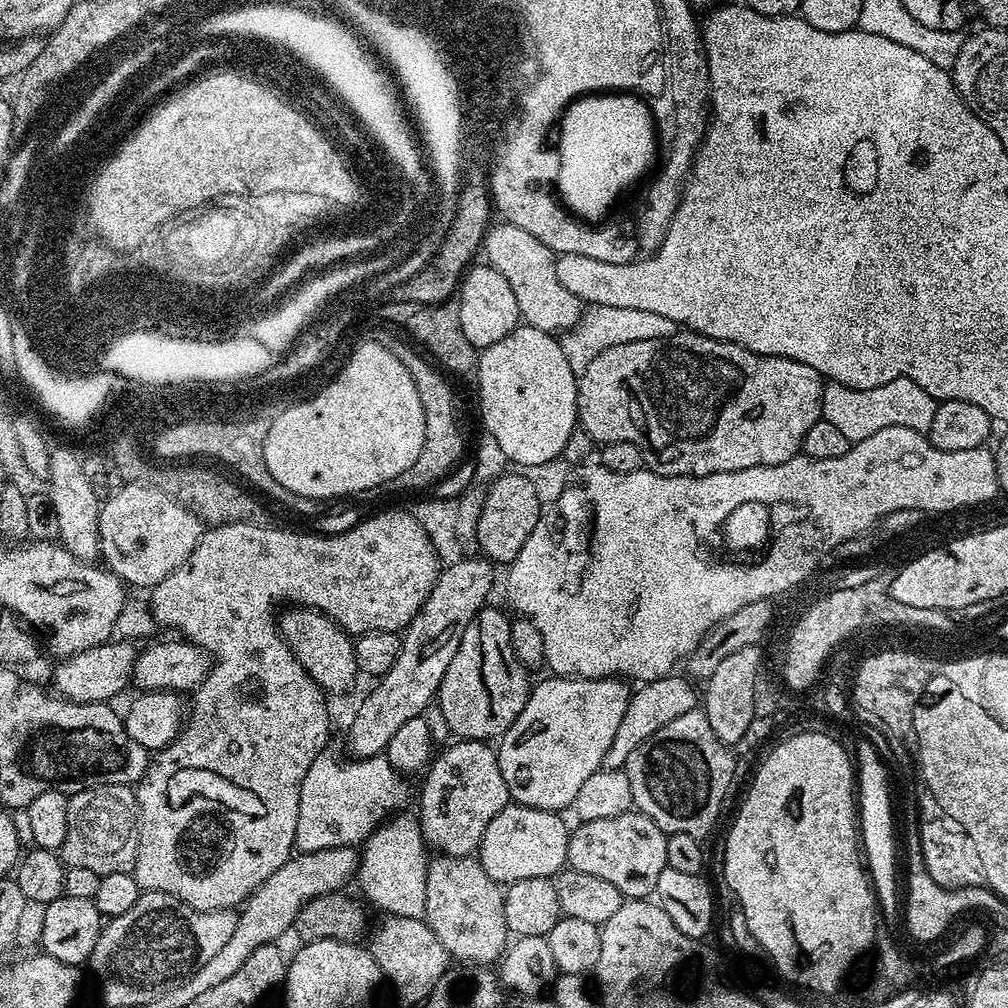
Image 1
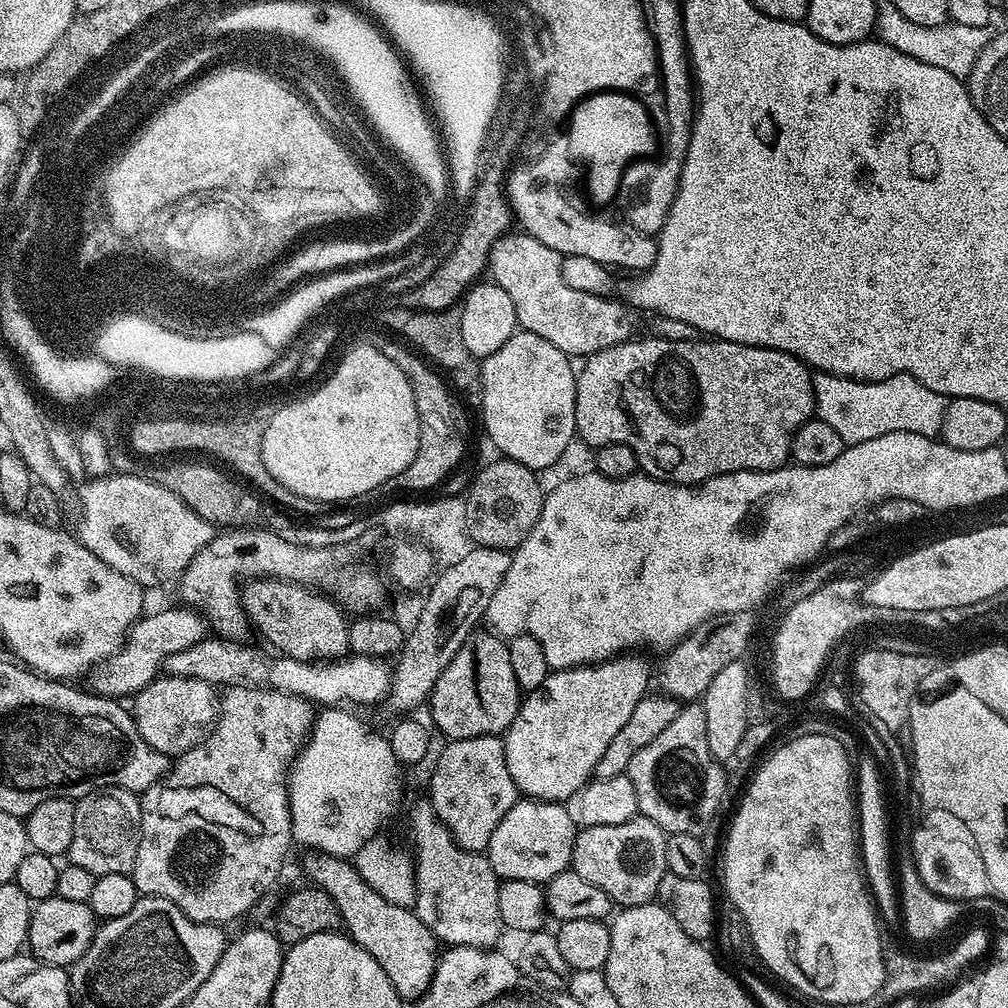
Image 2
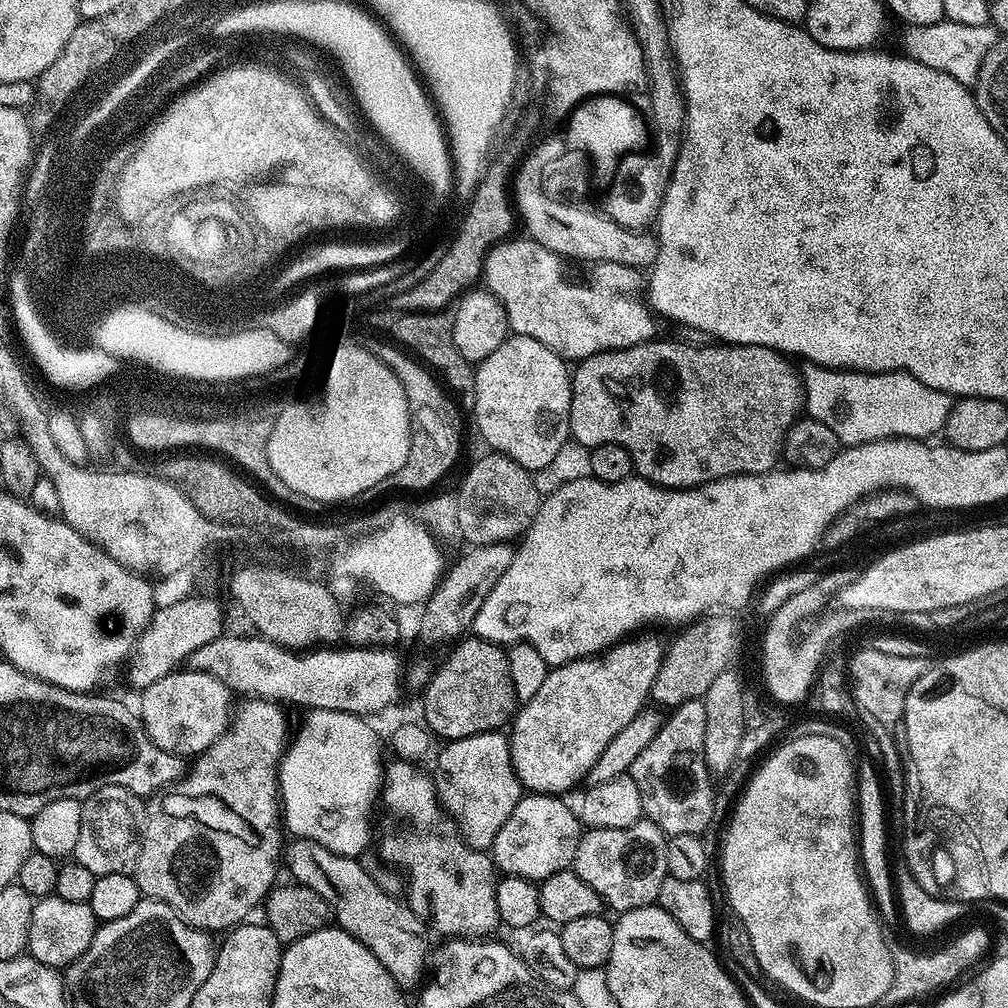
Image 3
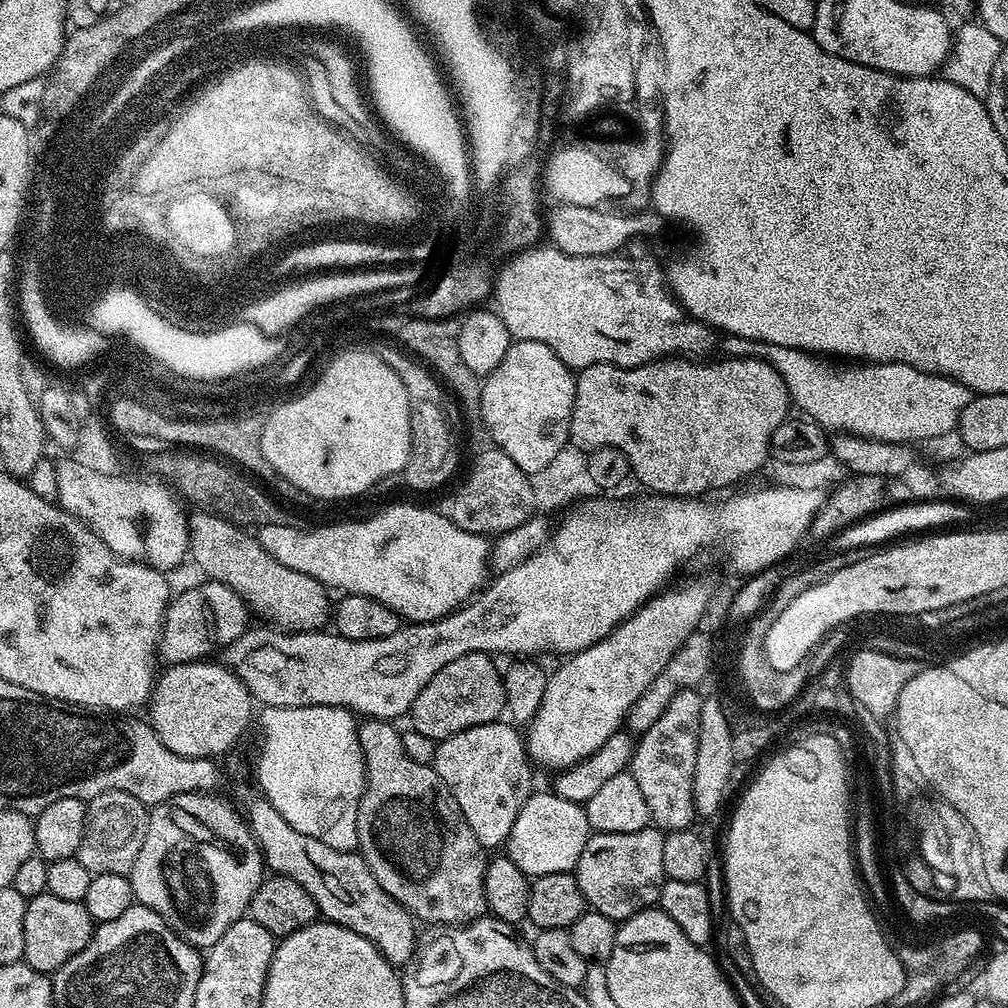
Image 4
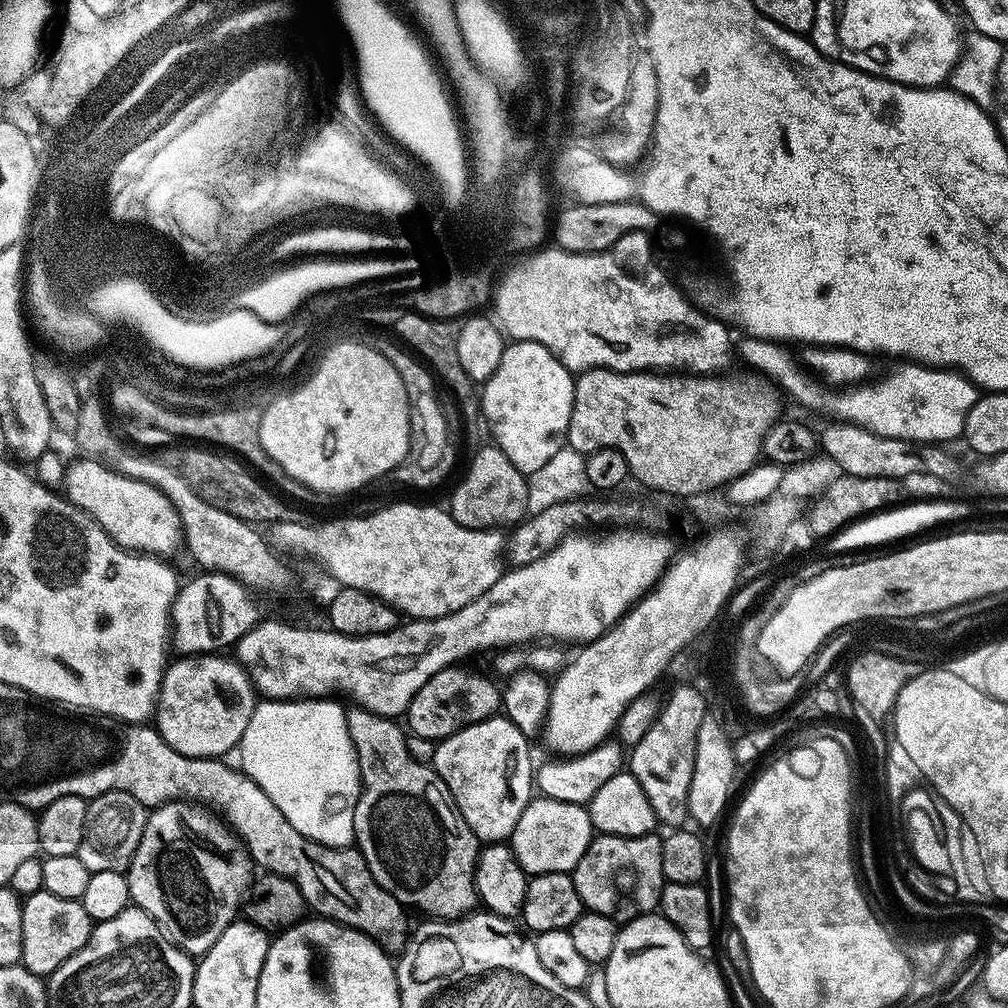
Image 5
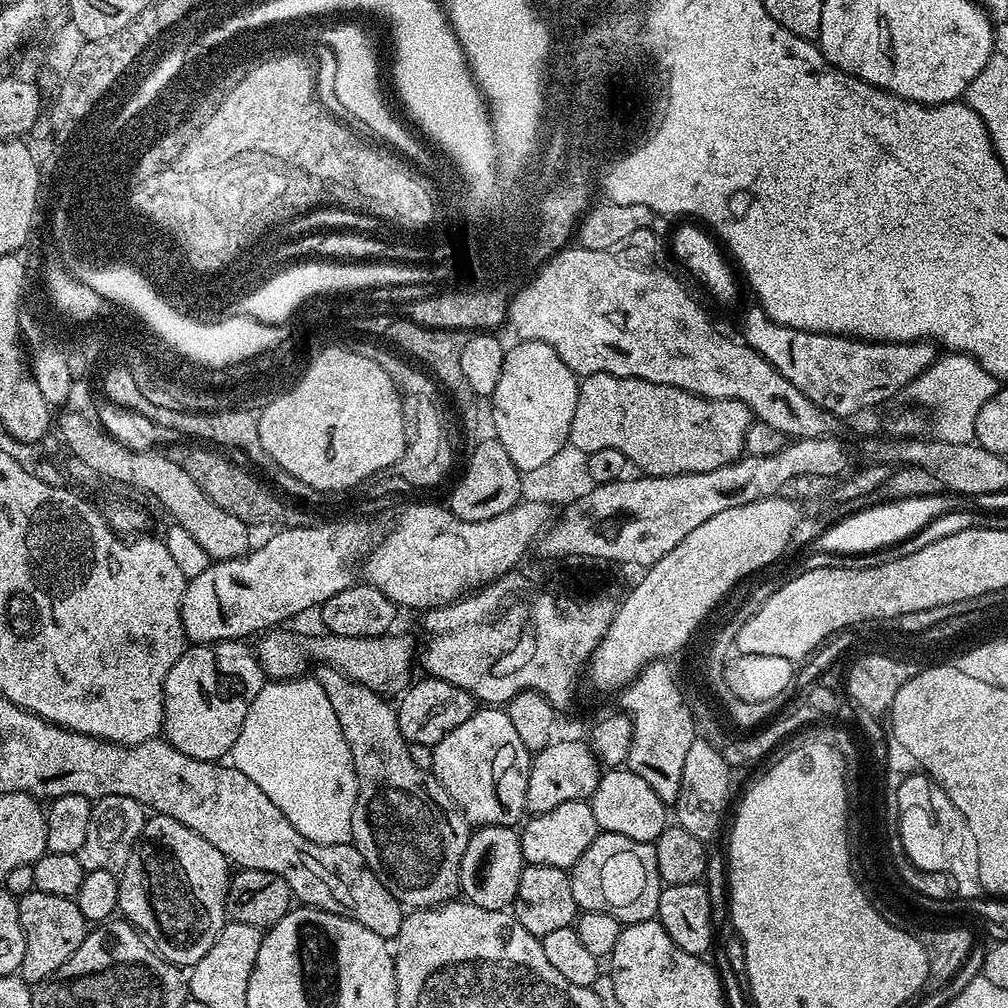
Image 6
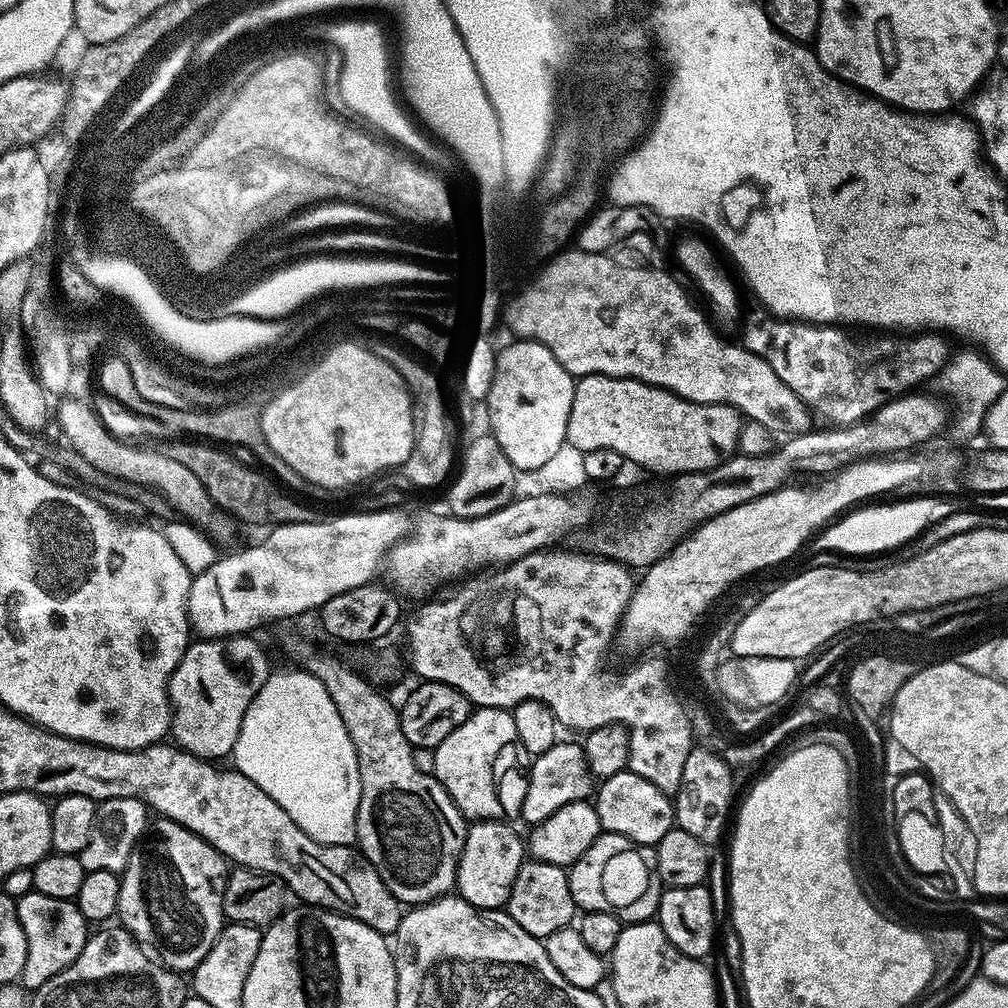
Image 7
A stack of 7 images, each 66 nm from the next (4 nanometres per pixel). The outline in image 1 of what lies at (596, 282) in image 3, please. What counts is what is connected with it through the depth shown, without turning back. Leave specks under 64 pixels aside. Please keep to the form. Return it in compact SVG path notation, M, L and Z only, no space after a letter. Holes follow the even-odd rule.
M496 222L483 235L482 252L488 255L487 263L510 282L510 290L514 290L518 310L527 327L558 334L572 328L580 319L582 301L558 282L554 253L538 238L518 226Z

